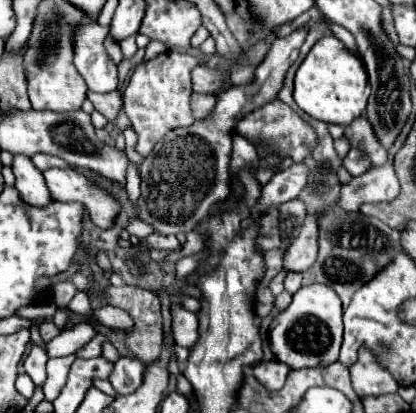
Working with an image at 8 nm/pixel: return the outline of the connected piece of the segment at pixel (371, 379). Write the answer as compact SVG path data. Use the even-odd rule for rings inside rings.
M366 347L358 351L358 361L350 367L350 381L354 385L354 391L358 397L366 395L386 395L386 393L396 393L398 385L390 371L374 359L374 353L370 353Z

